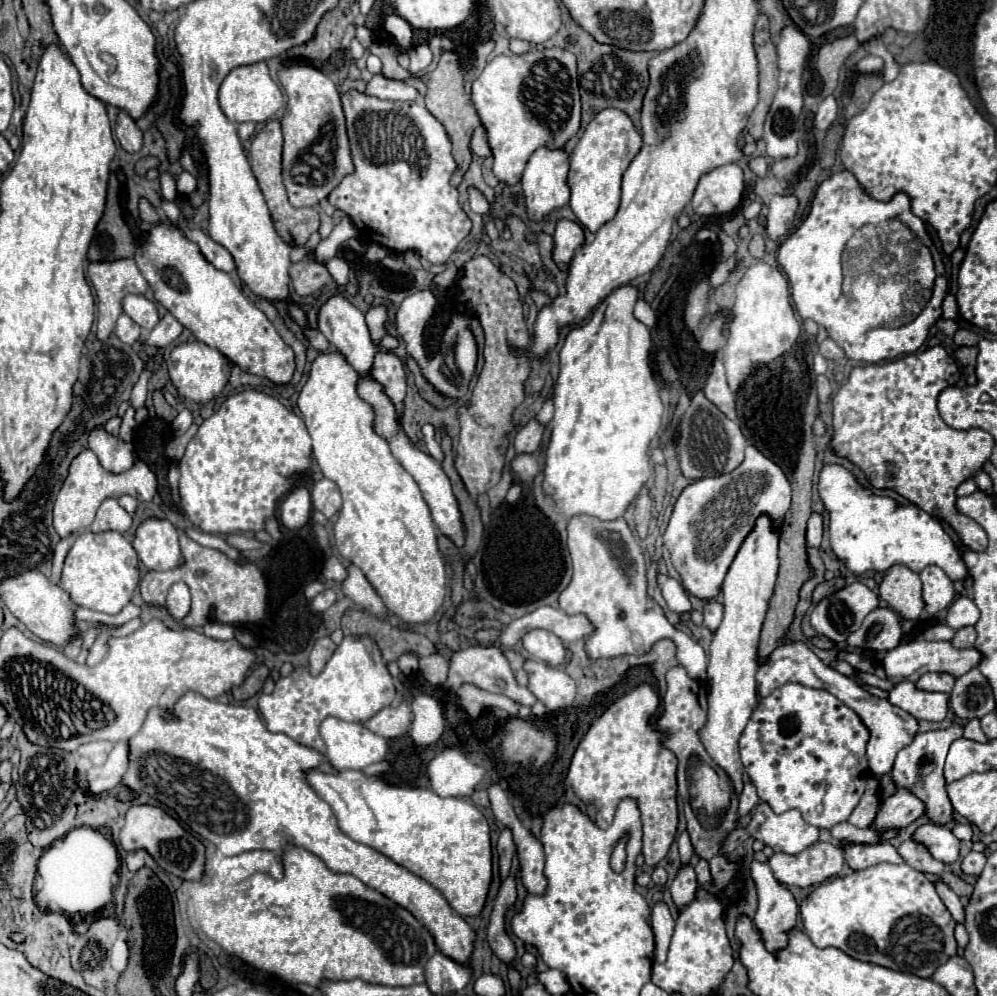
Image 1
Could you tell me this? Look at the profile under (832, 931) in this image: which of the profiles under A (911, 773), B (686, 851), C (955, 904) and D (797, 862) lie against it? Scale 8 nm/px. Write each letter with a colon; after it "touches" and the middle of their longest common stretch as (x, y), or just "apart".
A: apart
B: apart
C: touches (943, 901)
D: touches (828, 879)

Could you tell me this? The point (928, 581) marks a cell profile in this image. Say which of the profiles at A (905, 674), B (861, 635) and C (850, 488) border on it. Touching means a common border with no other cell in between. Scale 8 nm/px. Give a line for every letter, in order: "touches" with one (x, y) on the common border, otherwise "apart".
A: apart
B: apart
C: touches (939, 568)

